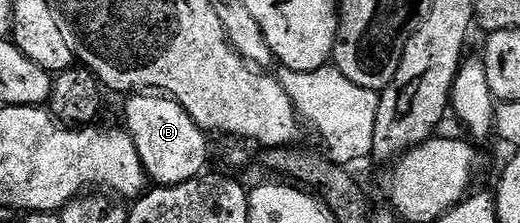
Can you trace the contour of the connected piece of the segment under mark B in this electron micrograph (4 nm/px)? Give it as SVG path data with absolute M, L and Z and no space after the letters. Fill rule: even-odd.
M134 92L125 99L126 123L130 139L136 144L146 177L158 186L175 186L197 178L207 169L207 131L201 130L184 112L179 102L158 92Z

